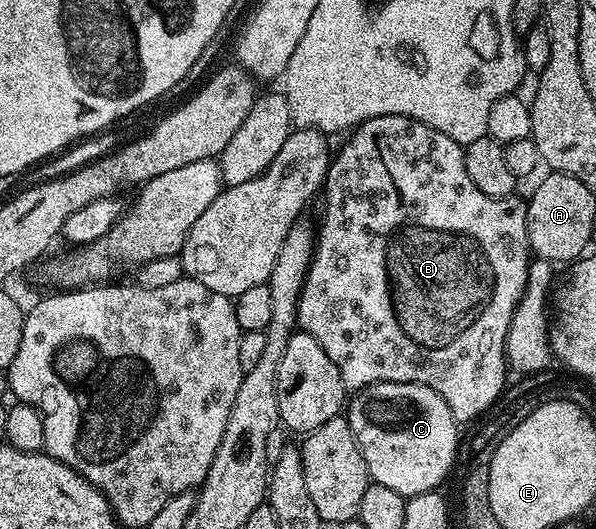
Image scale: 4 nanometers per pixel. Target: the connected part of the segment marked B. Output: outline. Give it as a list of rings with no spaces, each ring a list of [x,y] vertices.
[[[397,114],[378,116],[362,121],[347,138],[347,145],[336,156],[334,153],[327,165],[327,205],[323,208],[323,225],[318,225],[317,228],[315,256],[311,260],[305,286],[301,290],[298,327],[317,338],[321,350],[325,350],[325,354],[329,354],[329,359],[333,361],[333,366],[337,366],[337,374],[341,374],[341,382],[348,393],[354,394],[362,388],[385,382],[420,384],[429,386],[429,390],[445,398],[456,421],[478,421],[495,405],[509,384],[507,335],[513,322],[515,307],[523,297],[527,285],[529,267],[526,203],[522,199],[519,201],[519,198],[498,200],[489,198],[489,194],[481,194],[481,190],[473,186],[469,174],[465,174],[464,145],[449,138],[449,134],[441,134],[441,130],[433,130],[433,126],[425,126],[425,122],[417,122],[413,118]]]

